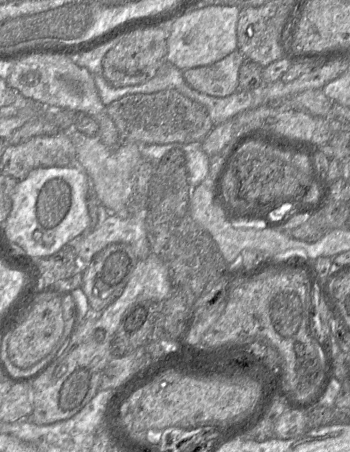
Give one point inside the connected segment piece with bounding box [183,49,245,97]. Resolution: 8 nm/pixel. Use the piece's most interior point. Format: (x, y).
(220, 79)

